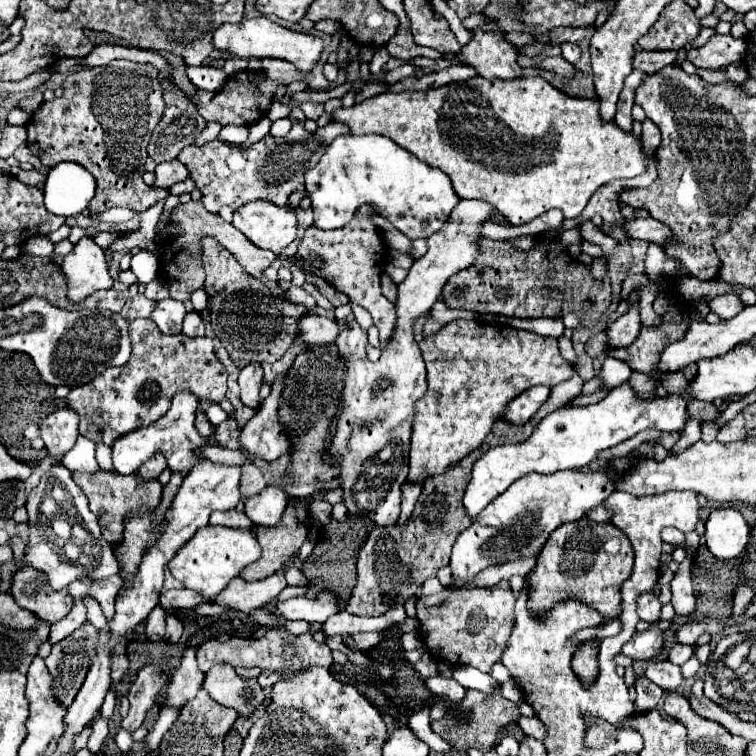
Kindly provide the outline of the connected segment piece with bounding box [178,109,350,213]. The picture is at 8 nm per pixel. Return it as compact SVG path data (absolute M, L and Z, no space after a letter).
M292 109L288 119L292 121L292 131L286 137L266 135L244 151L238 149L238 145L226 145L220 141L212 141L204 147L192 145L180 151L178 159L188 167L196 187L202 191L202 203L208 211L218 213L222 205L236 211L252 199L272 199L272 203L278 203L280 207L288 205L288 197L294 191L304 191L304 171L318 163L326 147L336 137L350 135L348 125L344 123L330 123L326 127L318 127L314 135L308 133L304 129L304 113L300 109Z

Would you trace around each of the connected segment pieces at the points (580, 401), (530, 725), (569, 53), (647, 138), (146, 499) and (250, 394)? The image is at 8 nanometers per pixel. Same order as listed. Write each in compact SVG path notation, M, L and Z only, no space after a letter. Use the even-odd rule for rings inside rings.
M601 389L592 395L579 395L578 397L576 397L576 399L574 399L574 401L572 401L572 403L570 403L569 406L577 407L595 404L604 399L608 395L608 393L609 391Z
M520 717L518 719L518 725L522 727L522 731L534 739L540 739L544 737L544 725L536 719L536 717Z
M560 43L560 49L562 49L562 57L568 61L568 63L576 63L578 57L580 57L580 47L574 45L574 43Z
M648 118L642 122L642 142L644 151L648 155L653 155L661 141L661 132L659 128Z
M98 469L94 473L82 473L82 471L74 471L72 473L74 483L82 489L82 493L88 497L90 501L90 511L98 517L98 523L102 527L102 535L106 541L116 543L120 541L122 535L122 521L128 509L140 509L140 507L154 507L160 501L160 493L162 493L162 483L158 479L150 479L150 481L140 481L138 473L130 473L130 475L120 475L118 471L104 471Z
M250 363L240 371L238 377L238 385L240 385L240 399L244 405L248 407L258 407L258 391L262 387L262 379L264 379L264 369L260 363Z

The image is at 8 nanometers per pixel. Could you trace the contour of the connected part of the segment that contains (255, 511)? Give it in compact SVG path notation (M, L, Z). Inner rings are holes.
M266 487L244 501L246 515L256 527L276 527L288 505L288 495L278 487Z

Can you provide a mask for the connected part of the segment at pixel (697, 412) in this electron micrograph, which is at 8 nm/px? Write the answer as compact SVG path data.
M688 403L688 413L700 423L714 423L722 415L714 403Z

